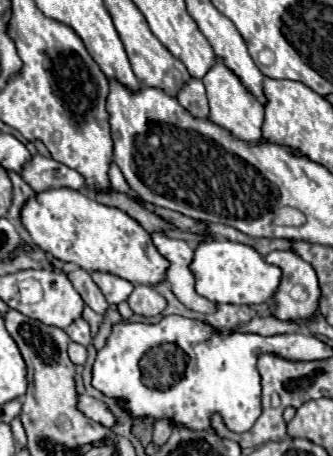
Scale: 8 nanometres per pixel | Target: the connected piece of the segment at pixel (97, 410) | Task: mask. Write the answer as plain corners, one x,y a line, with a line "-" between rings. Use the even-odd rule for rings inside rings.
81,395
79,397
79,409
83,409
83,413
87,417
91,417
93,421
99,421
101,425
107,425
107,427
113,427
117,423
117,417
115,413
107,407
107,403
99,401
99,399
93,399
89,395

